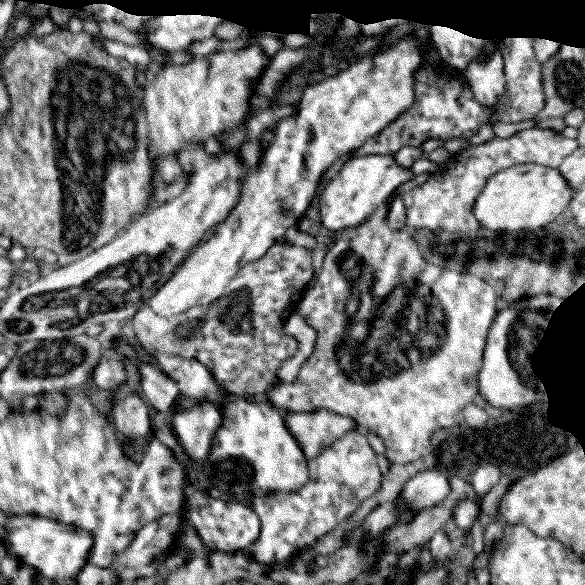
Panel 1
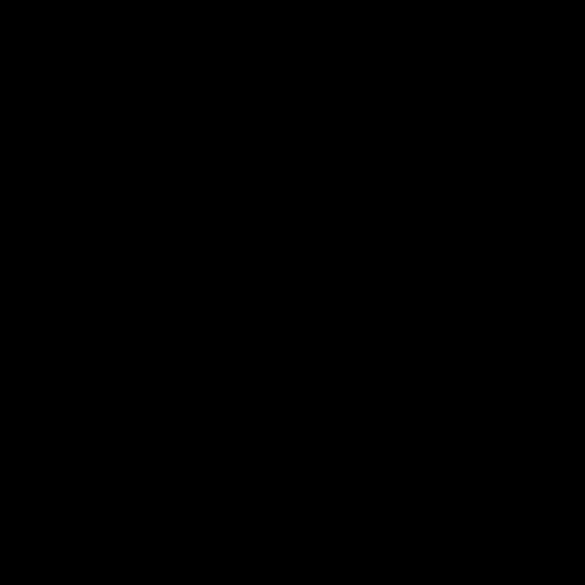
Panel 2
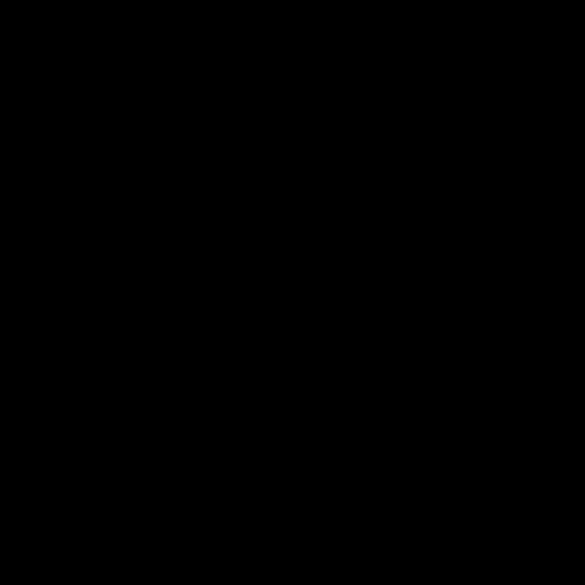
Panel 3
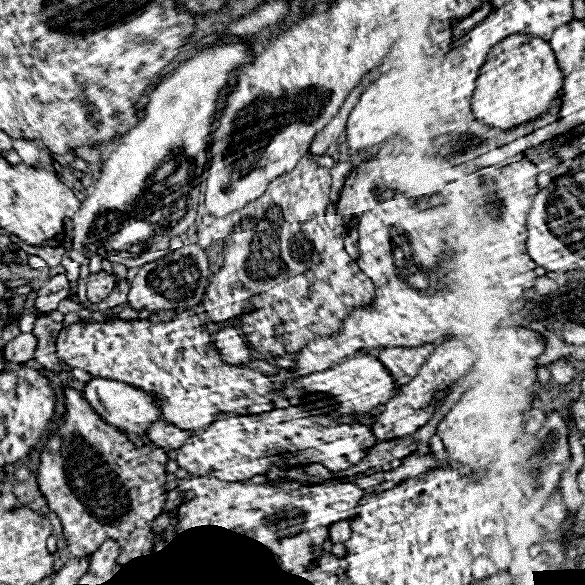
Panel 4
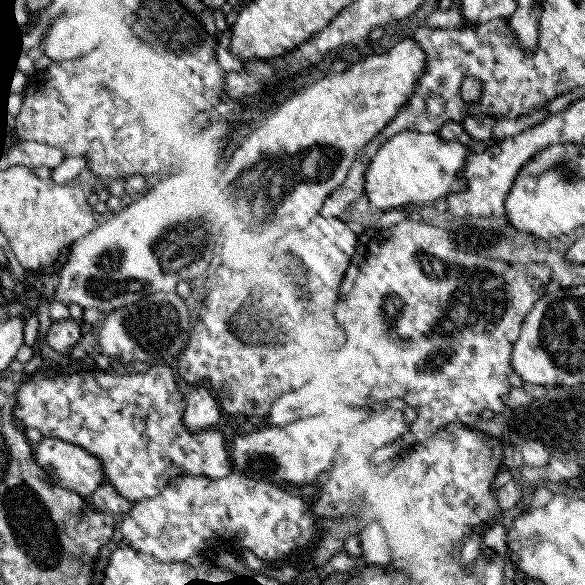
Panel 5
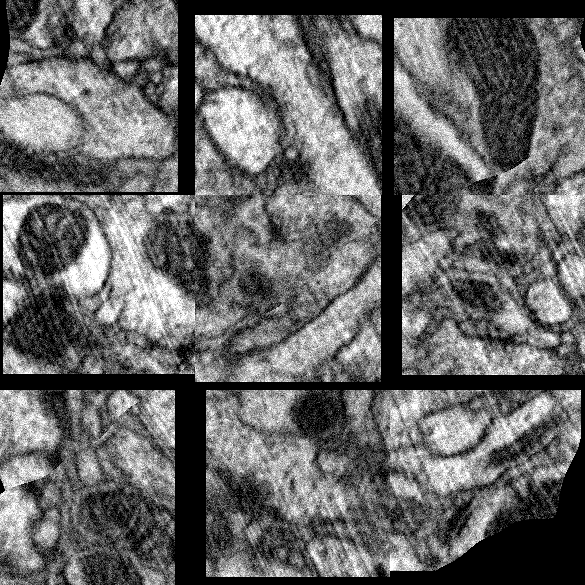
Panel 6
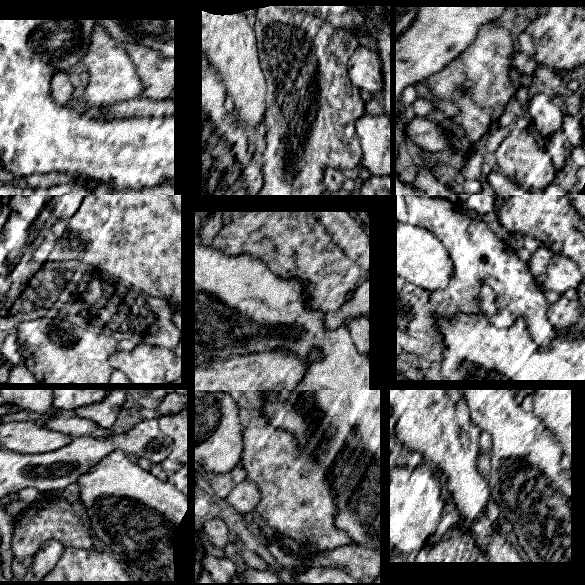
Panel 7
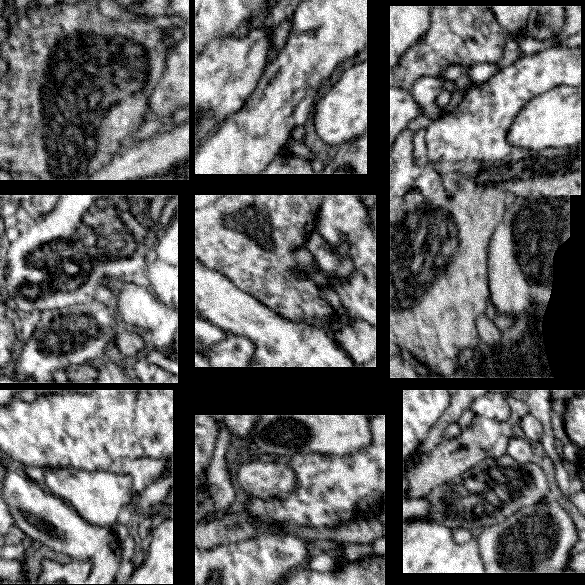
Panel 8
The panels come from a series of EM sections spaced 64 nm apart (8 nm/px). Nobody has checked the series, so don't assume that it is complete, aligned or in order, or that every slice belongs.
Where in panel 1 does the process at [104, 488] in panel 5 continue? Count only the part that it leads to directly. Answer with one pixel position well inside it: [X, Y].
[96, 580]

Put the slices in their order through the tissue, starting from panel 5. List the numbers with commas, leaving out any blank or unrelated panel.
5, 4, 1, 8, 6, 7

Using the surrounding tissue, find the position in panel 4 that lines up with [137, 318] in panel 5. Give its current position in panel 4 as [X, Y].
[166, 271]

